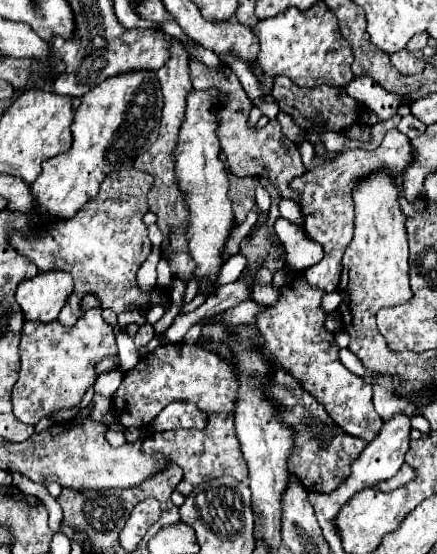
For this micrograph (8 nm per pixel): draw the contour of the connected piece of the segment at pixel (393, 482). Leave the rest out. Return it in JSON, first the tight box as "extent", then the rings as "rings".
{"extent":[377,463,417,491],"rings":[[[405,463],[395,477],[391,477],[391,479],[385,481],[385,483],[381,483],[381,487],[377,487],[377,489],[381,489],[381,491],[393,491],[393,489],[399,489],[399,487],[411,483],[415,477],[417,477],[417,471]]]}

